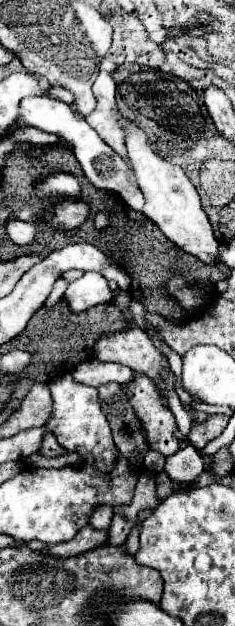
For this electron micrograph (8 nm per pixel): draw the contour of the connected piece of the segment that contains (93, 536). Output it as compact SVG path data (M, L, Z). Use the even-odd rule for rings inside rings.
M84 526L76 538L72 542L62 542L62 544L54 544L48 548L50 554L56 554L60 558L68 558L68 556L80 556L92 548L102 546L108 540L108 532L106 530L96 530L92 526Z

